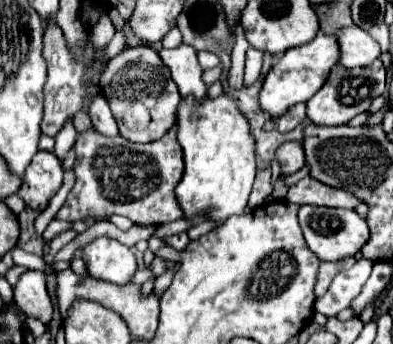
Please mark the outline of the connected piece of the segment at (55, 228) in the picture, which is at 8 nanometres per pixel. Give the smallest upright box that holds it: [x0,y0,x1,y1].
[44,219,72,241]

